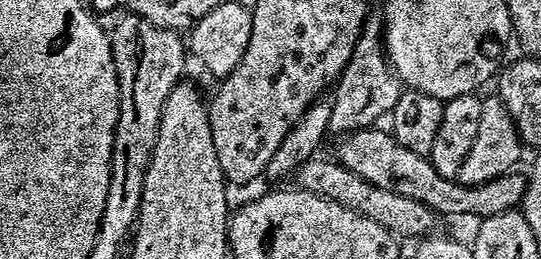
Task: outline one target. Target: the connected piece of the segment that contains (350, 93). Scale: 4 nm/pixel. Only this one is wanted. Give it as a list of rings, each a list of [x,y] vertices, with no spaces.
[[[374,21],[366,24],[363,36],[355,46],[353,57],[345,68],[337,84],[335,99],[333,98],[333,117],[329,125],[329,135],[337,139],[354,134],[358,130],[372,128],[385,115],[390,116],[399,104],[400,90],[397,89],[396,76],[385,50],[385,39],[381,27]]]

